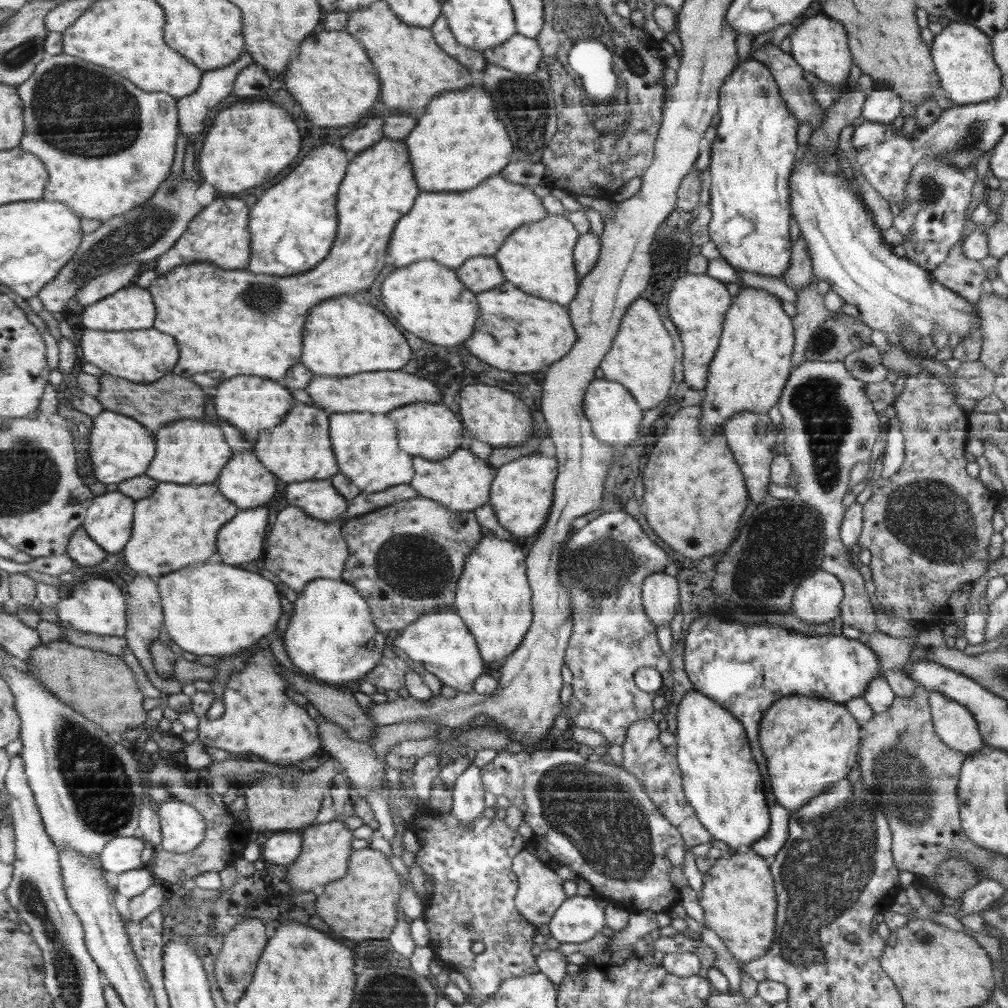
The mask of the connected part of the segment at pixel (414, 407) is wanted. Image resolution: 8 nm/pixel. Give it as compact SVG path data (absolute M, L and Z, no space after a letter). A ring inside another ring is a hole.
M413 402L397 408L388 413L392 415L395 424L400 424L400 445L403 452L408 453L412 458L420 456L426 460L442 460L458 451L462 444L462 426L454 418L454 412L450 412L444 404L426 404L425 402ZM460 428L460 436L458 436Z

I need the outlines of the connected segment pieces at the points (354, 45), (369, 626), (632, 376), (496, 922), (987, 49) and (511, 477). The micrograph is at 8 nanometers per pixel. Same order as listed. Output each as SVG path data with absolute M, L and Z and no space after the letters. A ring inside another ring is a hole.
M321 30L320 34L312 34L312 40L308 40L304 48L300 48L300 60L292 64L292 72L288 72L284 82L288 86L288 92L298 100L304 112L316 120L316 126L330 126L330 128L334 126L340 128L360 120L376 104L380 94L380 78L372 68L362 44L348 32L340 31Z
M317 579L315 582L309 583L298 596L292 618L284 632L283 645L290 660L304 674L314 676L327 684L340 685L340 682L362 678L367 672L378 666L380 658L382 658L380 650L368 652L368 642L372 640L374 634L376 634L376 627L374 618L371 616L371 609L368 608L367 601L352 585L346 584L342 580Z
M640 297L631 304L623 316L611 350L600 364L600 370L604 373L604 379L615 380L628 388L645 411L664 402L674 382L674 348L672 338L652 301Z
M419 808L409 828L420 842L420 850L414 853L414 862L421 868L424 878L431 878L434 886L423 910L433 955L444 961L450 971L460 972L466 977L472 989L471 997L477 1004L490 1000L509 979L538 972L532 956L532 936L536 934L536 926L519 913L514 904L519 885L517 876L511 871L512 861L527 846L518 830L511 829L504 819L488 819L483 815L477 816L467 829L461 827L452 813L445 815L436 810L423 811ZM475 942L485 945L484 952L472 952Z
M951 23L944 28L938 36L934 36L932 42L932 56L936 56L936 72L940 72L940 84L944 84L944 92L955 105L972 104L972 102L982 102L997 98L1000 88L1000 67L995 63L994 46L991 38L970 24Z
M542 454L528 456L512 460L493 471L495 481L491 487L489 502L499 525L514 537L538 536L541 532L552 509L554 480L559 476L554 458L542 458ZM528 456L538 456L538 458L528 458Z

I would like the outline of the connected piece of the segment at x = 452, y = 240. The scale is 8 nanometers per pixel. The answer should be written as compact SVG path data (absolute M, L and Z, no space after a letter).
M499 174L491 176L471 188L472 192L421 192L420 200L416 200L416 208L408 212L408 216L400 218L400 226L396 228L396 234L392 233L389 242L390 254L394 266L408 266L422 260L422 258L434 258L450 268L460 268L464 262L472 256L492 256L498 252L498 248L508 240L513 232L523 226L542 220L549 214L542 205L542 198L538 197L531 187L507 181Z

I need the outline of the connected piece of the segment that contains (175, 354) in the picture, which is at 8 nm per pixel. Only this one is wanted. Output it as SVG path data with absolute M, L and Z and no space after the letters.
M156 327L128 331L83 329L80 338L83 356L87 362L99 366L107 374L127 378L140 384L159 382L160 379L174 373L174 368L180 360L178 340Z

